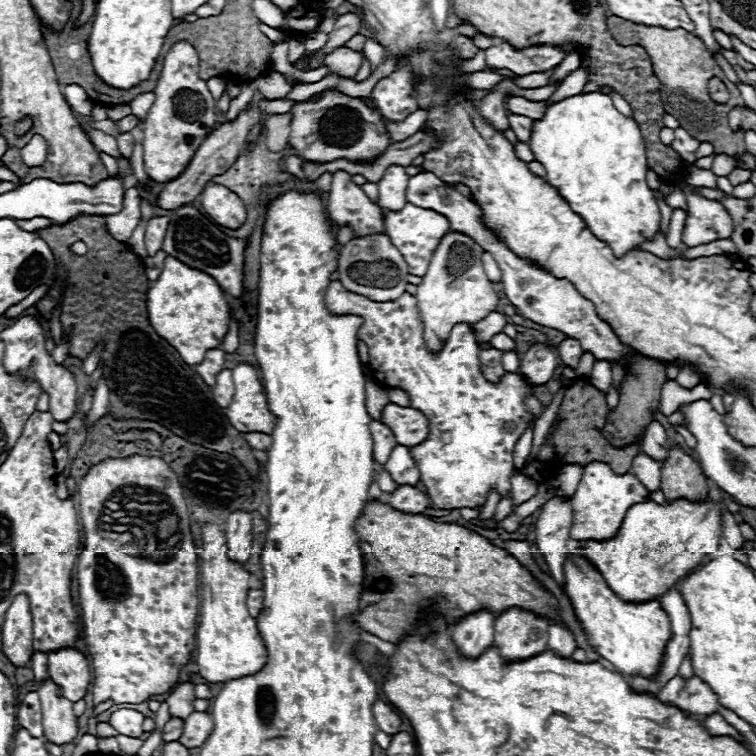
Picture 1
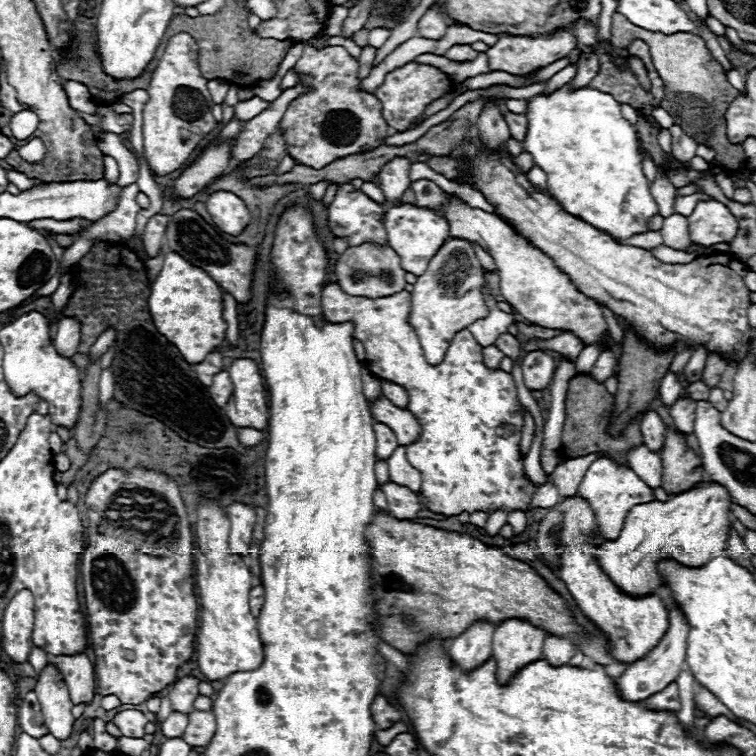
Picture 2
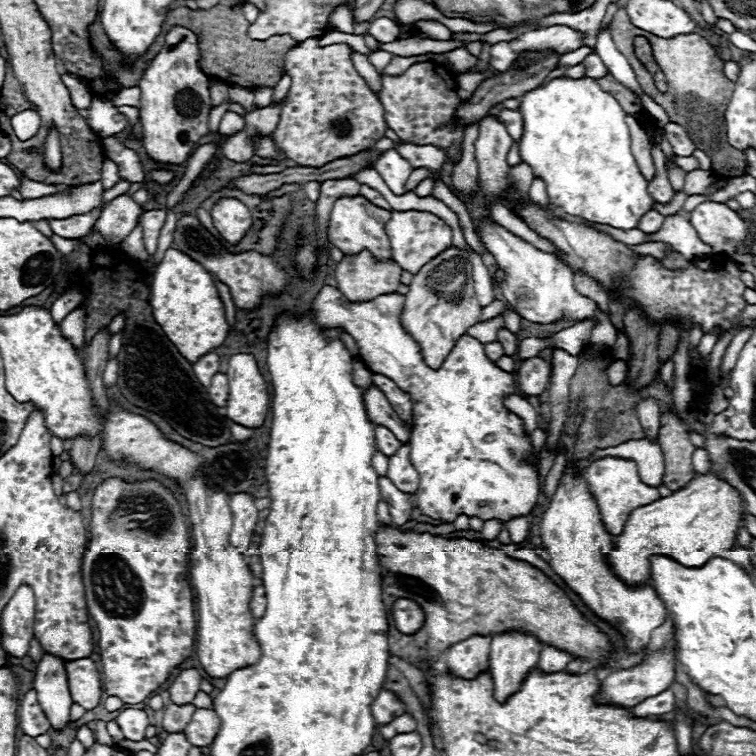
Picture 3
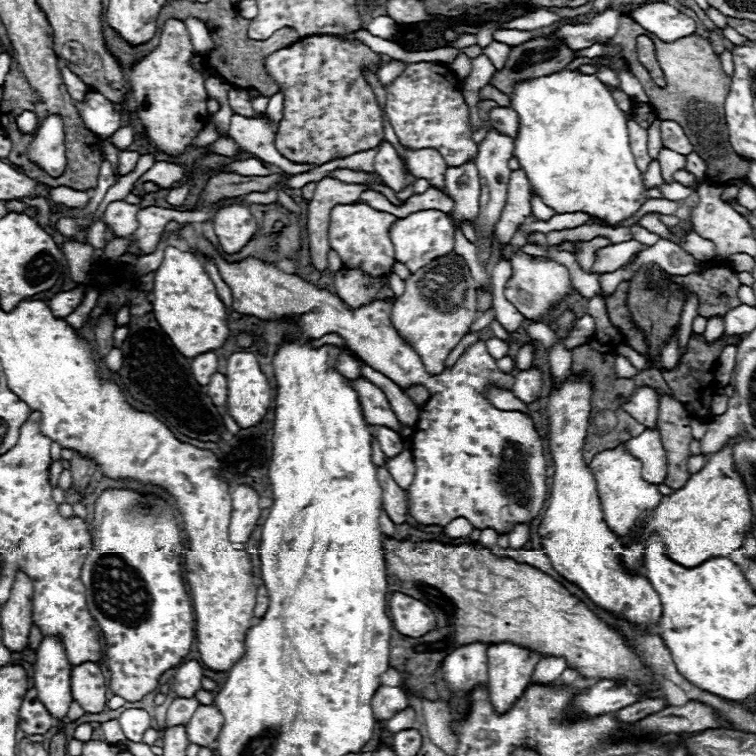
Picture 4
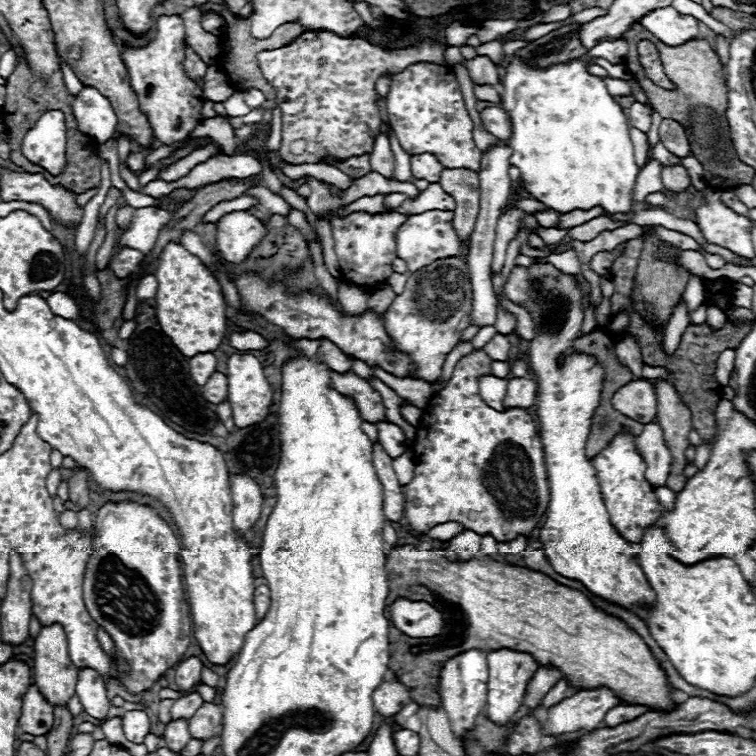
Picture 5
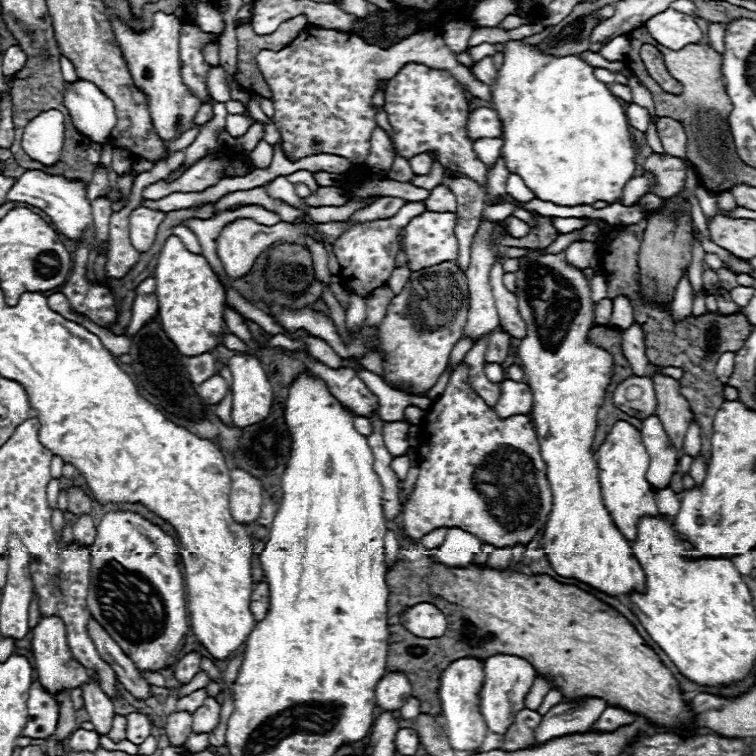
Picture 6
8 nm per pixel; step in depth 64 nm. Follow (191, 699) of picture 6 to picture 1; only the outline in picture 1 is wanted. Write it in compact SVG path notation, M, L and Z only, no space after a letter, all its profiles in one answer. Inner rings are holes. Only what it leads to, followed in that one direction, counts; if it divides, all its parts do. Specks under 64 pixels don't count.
M170 718L170 720L166 722L166 726L162 728L162 738L164 738L166 742L178 740L180 734L182 734L182 728L184 728L184 720L182 720L182 718Z

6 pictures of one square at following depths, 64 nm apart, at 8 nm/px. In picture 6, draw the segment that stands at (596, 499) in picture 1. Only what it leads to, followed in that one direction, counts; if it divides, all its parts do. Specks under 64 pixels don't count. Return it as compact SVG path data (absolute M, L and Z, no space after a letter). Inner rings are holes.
M622 420L616 422L610 434L606 436L604 444L598 448L596 458L598 458L598 476L600 476L604 506L610 512L616 528L624 534L624 538L634 540L636 536L634 520L638 520L642 512L646 512L648 516L658 516L652 486L646 482L646 476L644 476L648 468L648 454L640 440L640 432L628 422L622 422Z

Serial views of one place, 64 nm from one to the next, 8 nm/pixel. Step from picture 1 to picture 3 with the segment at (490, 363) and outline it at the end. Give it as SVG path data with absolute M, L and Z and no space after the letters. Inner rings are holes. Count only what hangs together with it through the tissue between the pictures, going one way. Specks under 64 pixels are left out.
M498 340L488 342L488 344L484 346L484 350L486 350L486 356L488 356L492 362L496 362L498 358L502 358L502 356L504 356L504 348L502 348L502 344L500 344Z

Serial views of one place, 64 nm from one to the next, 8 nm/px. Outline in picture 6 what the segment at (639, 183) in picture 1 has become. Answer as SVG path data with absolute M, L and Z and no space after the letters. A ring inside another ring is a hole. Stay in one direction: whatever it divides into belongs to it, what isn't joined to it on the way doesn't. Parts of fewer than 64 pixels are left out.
M524 40L504 42L502 54L504 62L492 84L490 102L502 122L504 146L500 154L510 174L518 174L536 198L558 206L594 204L598 200L616 202L636 170L630 124L618 98L594 76L592 66L578 56L556 58Z

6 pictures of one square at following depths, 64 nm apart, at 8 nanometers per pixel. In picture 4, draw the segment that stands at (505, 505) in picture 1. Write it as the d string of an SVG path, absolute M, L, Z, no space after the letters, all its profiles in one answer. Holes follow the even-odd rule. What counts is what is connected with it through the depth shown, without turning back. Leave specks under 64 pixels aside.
M486 528L486 530L480 534L478 546L480 546L480 548L486 548L486 550L490 550L490 552L498 552L498 550L494 550L494 548L496 548L496 540L498 540L498 534L496 534L492 528Z

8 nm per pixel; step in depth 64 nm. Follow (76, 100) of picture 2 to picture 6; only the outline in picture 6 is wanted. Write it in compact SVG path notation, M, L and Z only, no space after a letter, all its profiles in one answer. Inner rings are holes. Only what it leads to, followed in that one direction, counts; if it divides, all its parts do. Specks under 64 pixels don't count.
M60 56L60 70L62 70L62 76L64 76L66 82L74 82L74 80L78 80L76 70L74 70L74 64L72 64L68 58L64 58L64 56Z

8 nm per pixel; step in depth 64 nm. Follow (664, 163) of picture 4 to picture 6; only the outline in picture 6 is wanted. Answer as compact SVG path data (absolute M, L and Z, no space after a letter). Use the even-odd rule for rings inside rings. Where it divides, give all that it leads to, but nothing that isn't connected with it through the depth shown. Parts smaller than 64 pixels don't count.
M650 116L650 124L648 124L648 130L644 132L644 140L646 144L652 148L652 152L658 152L658 154L664 154L664 148L658 140L658 134L656 134L656 126L654 126L654 118Z

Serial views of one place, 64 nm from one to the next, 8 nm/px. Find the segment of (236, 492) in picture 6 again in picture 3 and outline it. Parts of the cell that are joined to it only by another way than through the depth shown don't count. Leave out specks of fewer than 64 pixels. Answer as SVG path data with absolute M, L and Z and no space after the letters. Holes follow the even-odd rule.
M246 492L232 494L230 512L232 512L230 544L234 544L234 548L246 550L250 546L250 538L258 520L258 508L254 506L254 498Z

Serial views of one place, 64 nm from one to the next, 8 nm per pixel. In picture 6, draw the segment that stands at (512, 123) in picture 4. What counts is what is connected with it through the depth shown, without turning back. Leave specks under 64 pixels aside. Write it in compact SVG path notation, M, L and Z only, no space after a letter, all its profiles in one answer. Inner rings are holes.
M476 108L468 114L468 138L476 142L478 138L502 136L502 124L492 108Z

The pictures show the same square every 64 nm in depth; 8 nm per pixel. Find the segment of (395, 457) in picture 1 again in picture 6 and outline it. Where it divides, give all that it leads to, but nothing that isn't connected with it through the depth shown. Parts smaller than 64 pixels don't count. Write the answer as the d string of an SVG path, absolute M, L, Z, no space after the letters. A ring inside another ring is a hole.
M396 456L396 458L392 458L390 468L394 470L394 474L396 474L400 480L404 480L406 474L408 474L408 470L410 470L410 458L408 458L408 456Z

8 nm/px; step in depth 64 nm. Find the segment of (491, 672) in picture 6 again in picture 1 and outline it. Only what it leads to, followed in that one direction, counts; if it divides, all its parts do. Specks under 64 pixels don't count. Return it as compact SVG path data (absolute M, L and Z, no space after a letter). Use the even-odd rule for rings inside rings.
M508 610L496 618L494 646L506 662L524 660L546 650L548 622L524 610Z

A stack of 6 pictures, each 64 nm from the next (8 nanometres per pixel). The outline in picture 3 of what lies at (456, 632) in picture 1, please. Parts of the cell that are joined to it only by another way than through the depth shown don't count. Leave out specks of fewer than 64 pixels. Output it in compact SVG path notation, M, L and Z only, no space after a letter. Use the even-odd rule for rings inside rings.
M472 636L470 640L454 644L444 660L448 672L452 672L458 678L472 680L480 672L486 672L488 668L488 654L490 654L490 638L488 636Z

